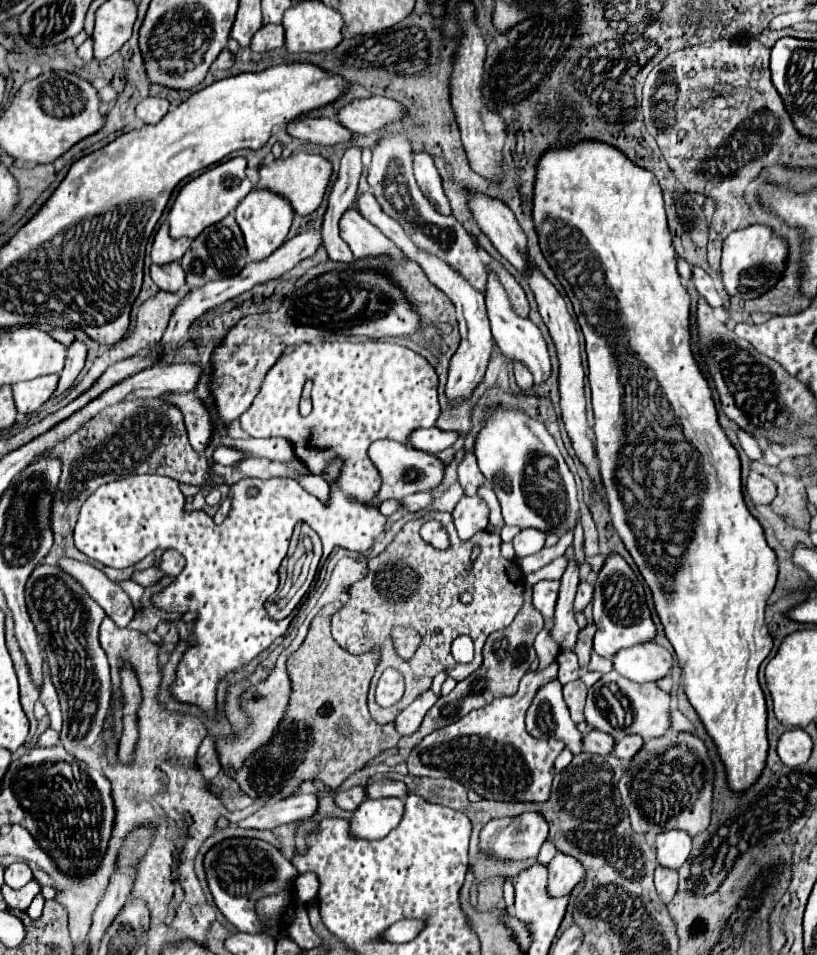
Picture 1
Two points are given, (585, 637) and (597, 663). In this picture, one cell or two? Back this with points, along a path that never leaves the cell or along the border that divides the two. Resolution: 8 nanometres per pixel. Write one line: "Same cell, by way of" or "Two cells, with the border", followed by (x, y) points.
Two cells, with the border (587, 671), (587, 665), (590, 662), (591, 653), (593, 652), (593, 650)

